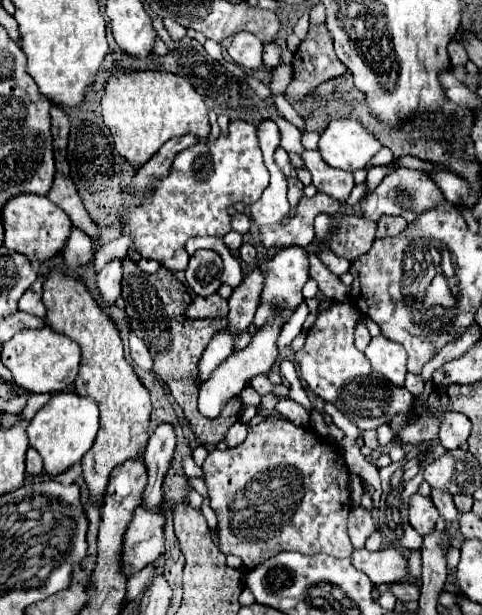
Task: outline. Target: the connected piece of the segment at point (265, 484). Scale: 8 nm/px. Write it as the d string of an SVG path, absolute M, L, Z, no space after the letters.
M270 415L248 431L242 445L234 449L214 449L204 465L204 481L208 485L210 505L218 515L220 551L242 559L246 567L256 567L280 551L298 551L304 555L326 553L332 557L350 557L352 543L346 531L346 519L352 507L348 489L348 467L340 447L322 439L310 427L298 427L288 419Z

